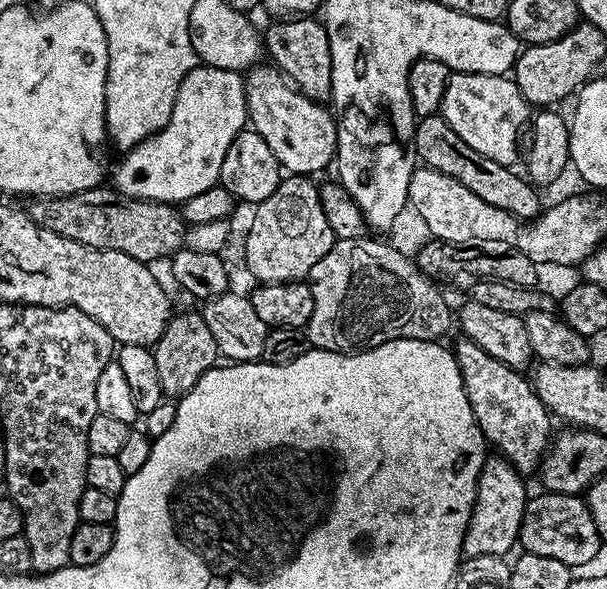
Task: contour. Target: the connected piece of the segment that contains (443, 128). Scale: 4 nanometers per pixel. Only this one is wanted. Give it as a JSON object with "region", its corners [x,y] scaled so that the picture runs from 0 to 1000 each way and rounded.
{"region":[[[725,195],[695,199],[685,207],[680,251],[695,282],[750,302],[769,324],[783,324],[796,345],[809,345],[809,351],[822,351],[860,372],[883,370],[893,360],[895,346],[885,329],[890,326],[857,292],[845,294],[852,290],[840,282],[815,277],[815,270],[802,270],[802,263],[789,263],[789,256],[769,250]]]}

